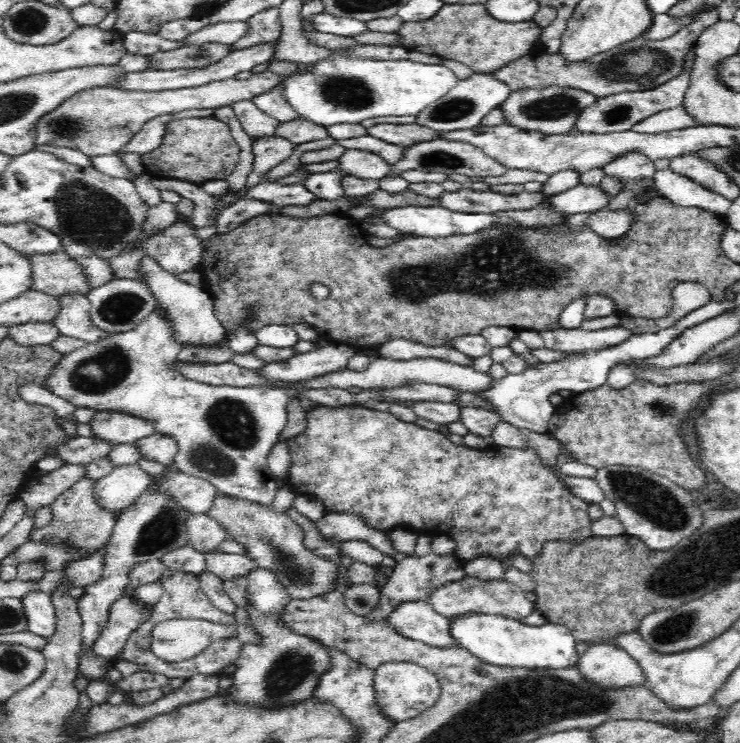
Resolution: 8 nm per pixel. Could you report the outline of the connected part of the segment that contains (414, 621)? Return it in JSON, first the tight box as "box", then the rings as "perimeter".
{"box":[386,601,460,648],"perimeter":[[[427,601],[404,602],[386,620],[396,632],[410,640],[436,648],[460,646],[452,637],[451,620],[436,613]]]}

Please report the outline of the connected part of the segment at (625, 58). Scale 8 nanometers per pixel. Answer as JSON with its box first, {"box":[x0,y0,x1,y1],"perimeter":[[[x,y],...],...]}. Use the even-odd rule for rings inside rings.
{"box":[488,8,719,98],"perimeter":[[[704,8],[688,26],[680,28],[670,38],[651,41],[640,37],[620,44],[616,48],[610,48],[606,52],[601,52],[584,62],[567,62],[559,52],[546,54],[543,46],[538,42],[524,56],[488,73],[494,75],[496,79],[504,81],[514,92],[530,87],[544,88],[552,85],[578,88],[578,90],[588,91],[590,94],[602,98],[619,92],[642,92],[676,78],[684,70],[684,60],[686,60],[692,44],[698,40],[705,28],[716,24],[719,20],[716,8]]]}

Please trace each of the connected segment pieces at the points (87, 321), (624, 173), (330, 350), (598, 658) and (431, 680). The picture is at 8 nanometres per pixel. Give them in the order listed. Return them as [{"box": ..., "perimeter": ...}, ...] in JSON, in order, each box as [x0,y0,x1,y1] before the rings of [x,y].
[{"box":[53,292,112,343],"perimeter":[[[78,292],[61,294],[59,305],[61,307],[53,323],[60,335],[95,343],[112,334],[94,326],[91,321],[91,301],[87,295]]]},{"box":[603,152,655,190],"perimeter":[[[630,152],[624,156],[618,156],[603,166],[605,176],[618,178],[625,184],[625,190],[630,184],[640,180],[650,180],[655,174],[654,161],[640,152]]]},{"box":[258,342,357,382],"perimeter":[[[329,342],[313,351],[297,353],[288,360],[262,364],[258,373],[268,381],[304,382],[316,376],[344,370],[357,352],[350,345]]]},{"box":[580,644,644,688],"perimeter":[[[594,644],[581,655],[580,674],[600,688],[624,688],[644,685],[644,671],[634,658],[616,644]]]},{"box":[374,662,441,721],"perimeter":[[[388,662],[374,670],[374,697],[380,711],[392,721],[413,719],[437,703],[441,686],[436,676],[420,664],[410,662]]]}]

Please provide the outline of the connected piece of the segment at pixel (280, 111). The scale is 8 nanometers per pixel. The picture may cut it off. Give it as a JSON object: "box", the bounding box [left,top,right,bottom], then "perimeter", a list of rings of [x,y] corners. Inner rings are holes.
{"box":[252,67,302,123],"perimeter":[[[299,67],[294,74],[290,74],[290,76],[284,76],[282,80],[280,80],[280,84],[276,84],[270,92],[264,92],[264,94],[258,94],[258,96],[254,96],[252,98],[252,104],[256,105],[256,107],[259,110],[262,110],[262,112],[266,113],[266,115],[272,116],[273,118],[276,118],[280,123],[282,122],[290,122],[290,120],[296,120],[298,117],[298,113],[294,111],[294,108],[286,102],[286,99],[284,98],[282,89],[283,89],[283,84],[284,81],[288,78],[291,77],[292,75],[295,75],[296,73],[302,73],[301,67]]]}

